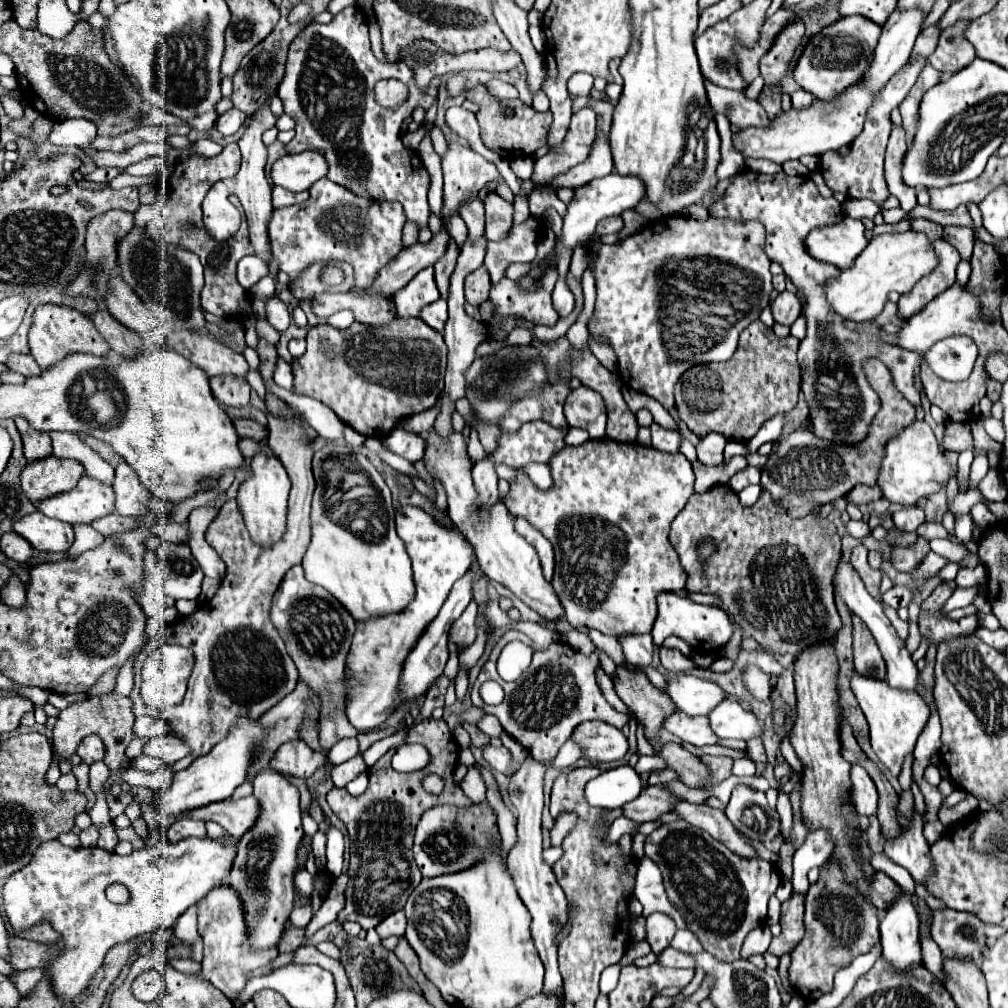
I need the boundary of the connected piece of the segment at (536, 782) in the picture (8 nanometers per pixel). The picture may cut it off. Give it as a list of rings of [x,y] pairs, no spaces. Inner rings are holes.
[[[527,762],[521,766],[521,770],[511,776],[509,784],[509,796],[517,810],[517,844],[509,852],[509,870],[515,876],[515,886],[519,892],[519,898],[527,906],[531,914],[531,938],[533,944],[545,964],[545,986],[543,992],[547,994],[561,994],[563,992],[563,978],[557,968],[557,944],[555,936],[567,922],[567,898],[563,894],[563,888],[559,886],[553,868],[545,864],[543,860],[543,844],[541,844],[541,810],[543,810],[543,774],[545,768],[539,762]],[[553,920],[559,920],[559,924],[553,924]]]

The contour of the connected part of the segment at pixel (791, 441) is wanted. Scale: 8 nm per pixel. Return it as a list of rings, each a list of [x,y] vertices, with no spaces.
[[[867,358],[863,360],[863,370],[867,374],[867,382],[871,382],[871,388],[881,398],[881,410],[873,418],[871,430],[867,438],[863,438],[863,442],[827,442],[827,438],[815,436],[815,432],[811,430],[809,416],[805,424],[801,424],[789,436],[775,442],[773,452],[769,454],[769,460],[761,470],[761,488],[767,490],[773,502],[787,510],[787,514],[807,516],[813,512],[815,506],[823,506],[845,496],[857,484],[875,486],[875,470],[879,470],[887,440],[915,420],[915,406],[911,406],[907,398],[899,394],[899,390],[891,382],[891,372],[887,370],[887,366],[883,366],[883,362],[879,362],[877,358]]]

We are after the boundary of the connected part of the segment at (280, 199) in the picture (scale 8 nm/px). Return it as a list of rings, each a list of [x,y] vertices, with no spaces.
[[[279,186],[273,188],[273,206],[275,208],[287,208],[293,204],[303,204],[307,198],[309,198],[307,190],[305,192],[289,192],[289,190],[279,188]]]

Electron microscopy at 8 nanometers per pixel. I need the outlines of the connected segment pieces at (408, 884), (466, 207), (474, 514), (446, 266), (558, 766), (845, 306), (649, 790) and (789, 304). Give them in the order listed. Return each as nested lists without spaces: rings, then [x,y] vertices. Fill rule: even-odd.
[[[427,718],[415,724],[405,742],[419,742],[423,744],[429,754],[431,762],[419,772],[395,772],[391,768],[391,756],[395,750],[391,748],[385,756],[381,756],[375,766],[367,770],[369,774],[369,788],[361,796],[349,796],[349,792],[331,790],[327,794],[327,802],[331,810],[345,822],[349,840],[351,840],[351,862],[349,862],[349,884],[345,890],[345,908],[339,912],[337,922],[359,922],[361,928],[369,930],[375,928],[383,918],[401,910],[405,900],[413,892],[413,888],[421,882],[421,870],[413,860],[413,832],[421,818],[421,814],[433,806],[459,806],[469,808],[473,802],[463,794],[463,790],[453,780],[453,748],[455,740],[449,732],[445,720]],[[425,774],[439,774],[445,780],[445,790],[439,796],[427,794],[421,788],[421,778]]]
[[[471,198],[469,202],[465,202],[459,208],[461,218],[465,220],[467,228],[469,228],[469,240],[475,242],[479,240],[479,236],[485,230],[485,212],[483,212],[483,202],[479,198]]]
[[[433,428],[421,432],[421,438],[427,442],[425,448],[425,468],[433,476],[433,480],[439,480],[447,492],[449,502],[449,518],[453,524],[465,534],[465,538],[471,542],[481,570],[487,578],[497,580],[505,588],[509,588],[515,596],[519,596],[527,606],[537,610],[547,620],[557,620],[563,616],[563,608],[559,604],[559,598],[553,590],[553,586],[543,578],[541,564],[537,558],[537,552],[531,544],[527,544],[513,528],[513,516],[503,506],[503,502],[497,502],[495,506],[483,506],[479,502],[477,490],[473,486],[471,478],[471,458],[467,454],[467,442],[461,432],[451,430],[447,440]]]
[[[451,240],[451,246],[447,246],[447,254],[443,254],[443,258],[439,258],[439,262],[435,262],[435,282],[437,288],[441,292],[441,298],[447,298],[447,288],[449,288],[449,276],[455,268],[455,260],[457,260],[457,244]]]
[[[567,740],[565,744],[563,744],[563,748],[559,750],[559,754],[551,760],[551,762],[541,762],[545,768],[553,768],[553,770],[563,770],[563,768],[567,768],[567,766],[571,766],[571,764],[575,764],[577,760],[579,760],[579,748],[571,742],[571,740]]]
[[[905,232],[905,234],[881,234],[873,236],[867,248],[855,258],[851,268],[841,270],[835,278],[829,278],[823,284],[825,298],[829,306],[843,318],[853,322],[873,320],[883,312],[885,302],[891,292],[907,292],[915,286],[919,278],[931,272],[937,266],[937,258],[931,246],[931,240],[921,232]]]
[[[645,786],[635,800],[623,804],[623,816],[633,822],[657,820],[661,814],[669,812],[675,802],[677,802],[677,798],[673,794],[669,794],[667,788]]]
[[[785,290],[785,292],[781,292],[775,298],[775,302],[771,304],[771,310],[773,310],[775,322],[791,326],[799,318],[799,314],[801,314],[801,304],[799,304],[799,300],[797,300],[795,294],[791,294],[791,292]]]

